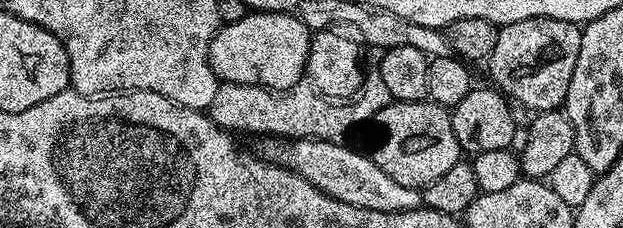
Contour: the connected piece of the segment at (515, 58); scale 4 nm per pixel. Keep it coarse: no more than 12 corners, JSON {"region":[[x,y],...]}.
{"region":[[531,18],[498,29],[486,66],[501,91],[539,62],[575,62],[581,27]]}

